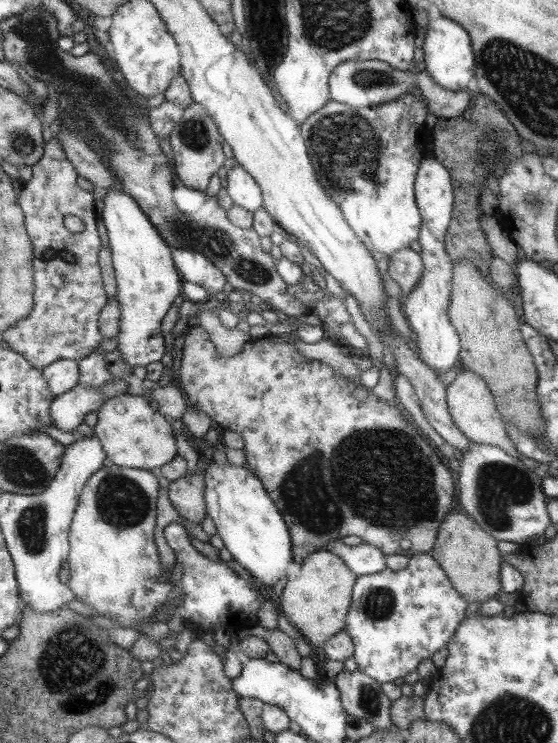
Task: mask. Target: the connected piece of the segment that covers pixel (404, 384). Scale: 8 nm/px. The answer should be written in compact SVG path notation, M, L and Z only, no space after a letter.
M402 374L394 380L395 385L395 400L398 402L400 408L407 413L407 416L415 422L416 425L422 429L422 432L426 433L426 437L430 438L438 450L446 456L446 458L456 458L459 456L457 450L454 450L454 447L448 444L439 434L430 426L428 420L426 420L425 414L420 406L417 394L414 390L414 386L410 384L410 380Z

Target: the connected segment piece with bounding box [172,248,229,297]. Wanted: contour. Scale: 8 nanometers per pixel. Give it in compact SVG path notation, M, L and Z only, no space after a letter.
M174 249L173 263L182 274L182 282L200 284L207 294L223 297L229 286L225 274L209 258L190 249Z

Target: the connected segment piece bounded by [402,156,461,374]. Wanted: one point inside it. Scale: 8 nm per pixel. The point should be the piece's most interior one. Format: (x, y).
(427, 308)

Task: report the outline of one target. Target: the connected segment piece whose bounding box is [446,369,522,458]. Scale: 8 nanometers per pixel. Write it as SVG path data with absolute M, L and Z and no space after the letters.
M461 369L457 377L446 386L447 387L447 406L454 420L454 424L458 426L458 430L464 434L466 438L470 438L472 443L490 444L498 446L506 452L506 454L519 458L521 452L517 450L513 438L504 426L504 420L500 416L500 412L496 412L496 405L492 400L493 392L489 389L488 383L468 369Z

